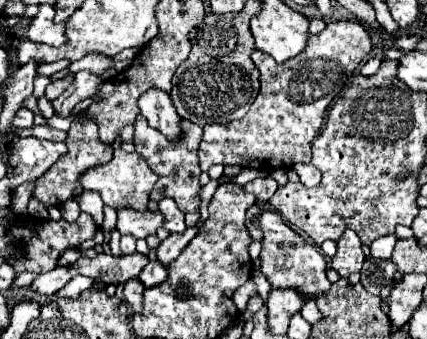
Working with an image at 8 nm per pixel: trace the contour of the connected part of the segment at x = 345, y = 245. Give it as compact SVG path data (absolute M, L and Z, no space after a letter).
M345 231L345 237L337 243L337 255L331 259L331 267L349 281L349 285L357 285L361 277L365 255L361 251L361 241L355 231Z

